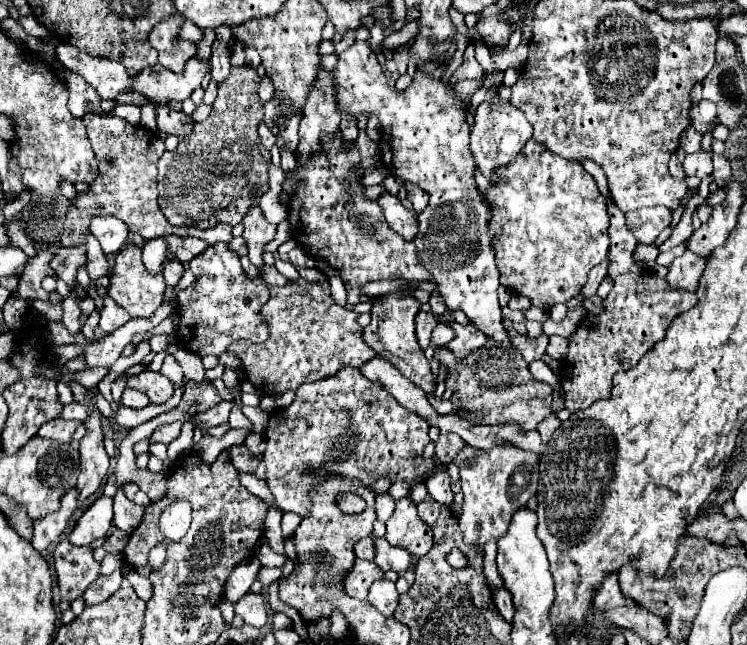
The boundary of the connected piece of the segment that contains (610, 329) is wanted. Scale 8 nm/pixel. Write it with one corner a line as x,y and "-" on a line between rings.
607,200
607,214
611,238
609,276
613,278
615,286
603,300
603,312
587,314
579,322
577,332
569,338
571,350
561,362
561,386
565,392
565,408
571,412
585,410
591,406
591,402
611,394
613,374
633,368
655,342
663,340
673,318
697,304
695,292
673,288
655,272
635,264
633,250
637,244
635,236
631,236
629,228
625,226
625,214
613,204
613,200

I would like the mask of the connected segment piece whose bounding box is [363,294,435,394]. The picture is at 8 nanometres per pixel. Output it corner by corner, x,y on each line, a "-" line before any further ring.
387,294
379,296
371,304
371,324
363,328
363,340
369,344
379,358
393,364
405,378
409,378
415,386
419,386
425,394
435,392
435,376
431,372
429,360
423,356
423,350
419,348
417,336
415,336
415,316
419,312
421,302
413,296
405,294

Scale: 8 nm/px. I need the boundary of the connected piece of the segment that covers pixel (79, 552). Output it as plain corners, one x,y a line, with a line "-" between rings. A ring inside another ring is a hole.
69,540
57,544
53,566
57,570
61,598
69,602
79,598
99,578
99,564
93,560
93,550
89,546
73,546

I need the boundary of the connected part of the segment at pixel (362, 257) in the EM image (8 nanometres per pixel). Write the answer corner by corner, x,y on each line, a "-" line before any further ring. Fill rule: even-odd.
337,128
335,134
321,134
321,152
311,154
307,162
295,164
295,168
287,174
287,178
297,180
297,190
293,192
289,200
289,224
291,224
291,234
293,238
303,246
303,250
315,258
315,260
325,260
329,262
331,268
341,272
341,280
345,282
347,288
347,304
355,306
359,304
361,298
361,286
367,282
377,282
377,280
419,280
419,282
431,282
431,272
421,264
417,258
417,248
415,244
403,240
401,236
395,236
391,228
387,226
387,220
383,216
381,206
375,200
369,200
365,196
365,186
361,184
361,174
353,172
355,168
361,168
361,154
355,142
345,144
341,128

